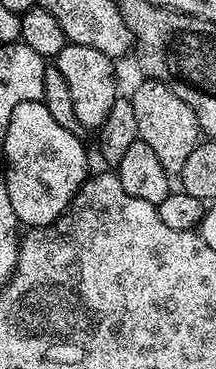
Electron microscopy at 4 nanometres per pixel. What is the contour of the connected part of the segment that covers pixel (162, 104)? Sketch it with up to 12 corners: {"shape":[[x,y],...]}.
{"shape":[[149,78],[129,97],[138,139],[168,174],[200,143],[198,119]]}

